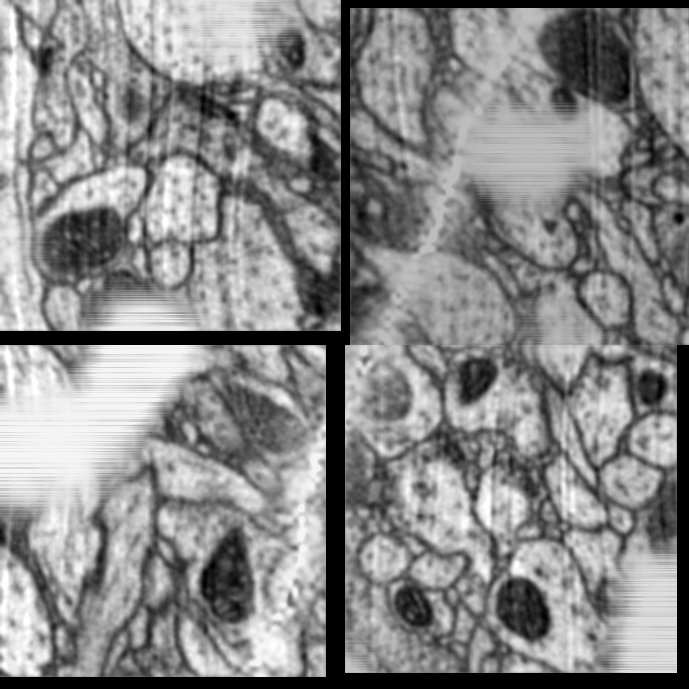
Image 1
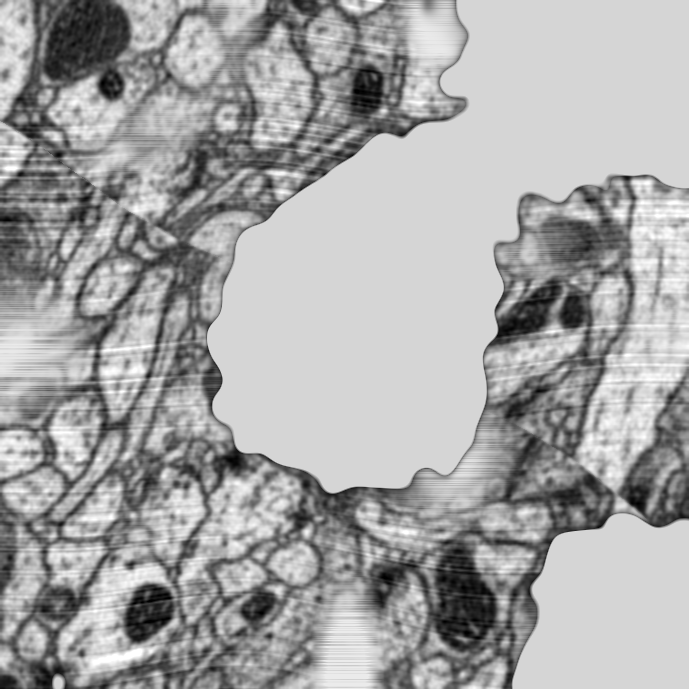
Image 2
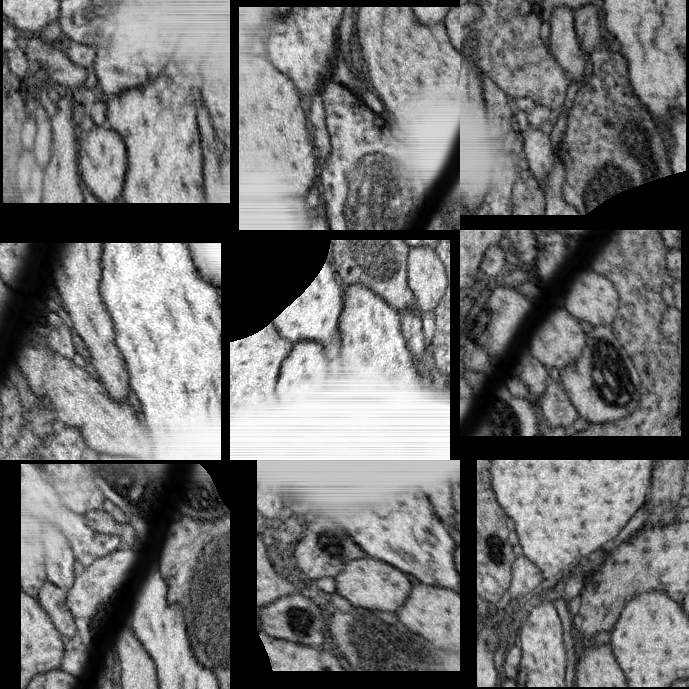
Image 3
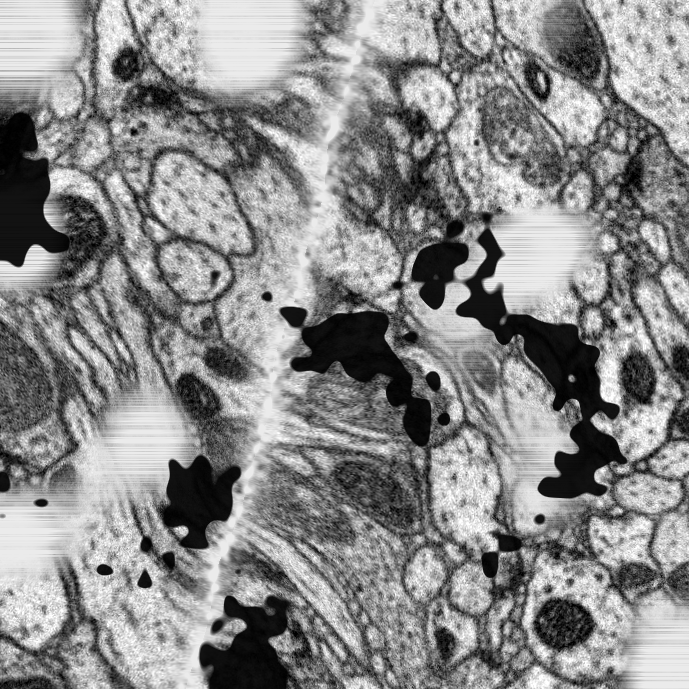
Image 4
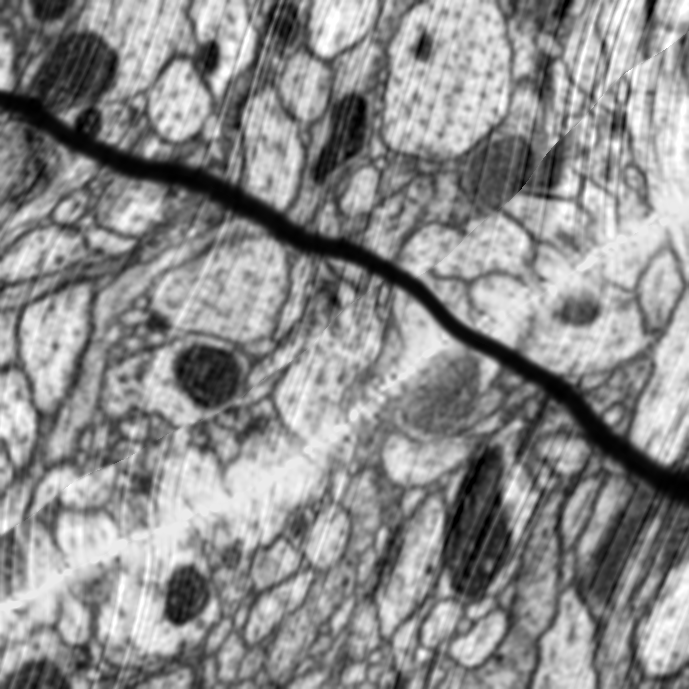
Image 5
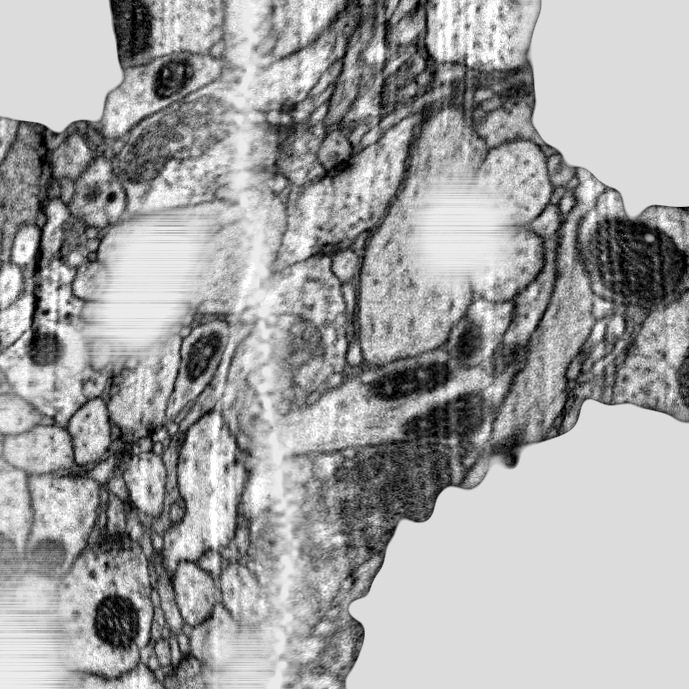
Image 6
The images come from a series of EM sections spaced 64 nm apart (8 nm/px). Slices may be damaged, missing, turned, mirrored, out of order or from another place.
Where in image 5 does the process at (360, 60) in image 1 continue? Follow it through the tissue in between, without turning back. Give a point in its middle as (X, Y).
(271, 137)

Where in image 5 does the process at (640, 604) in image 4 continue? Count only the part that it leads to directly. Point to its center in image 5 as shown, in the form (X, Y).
(78, 625)

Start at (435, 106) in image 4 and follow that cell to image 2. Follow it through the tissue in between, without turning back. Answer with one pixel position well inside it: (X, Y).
(230, 115)

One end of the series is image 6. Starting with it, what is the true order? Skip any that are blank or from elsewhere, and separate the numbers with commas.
6, 4, 3, 1, 2, 5

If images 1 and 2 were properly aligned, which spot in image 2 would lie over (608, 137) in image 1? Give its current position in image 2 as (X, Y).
(69, 111)

